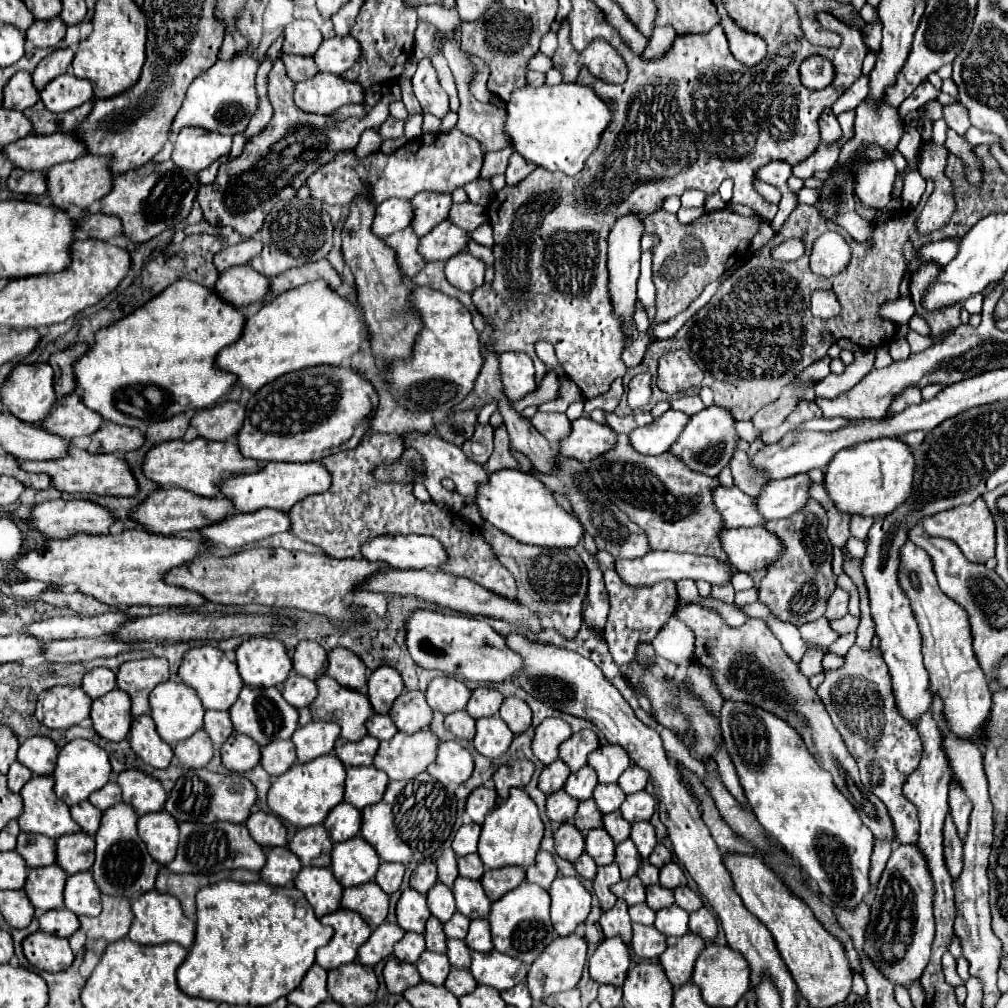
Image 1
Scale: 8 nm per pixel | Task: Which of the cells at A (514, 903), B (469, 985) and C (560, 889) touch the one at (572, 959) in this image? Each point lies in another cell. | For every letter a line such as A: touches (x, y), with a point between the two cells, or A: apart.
A: touches (542, 952)
B: apart
C: touches (566, 934)

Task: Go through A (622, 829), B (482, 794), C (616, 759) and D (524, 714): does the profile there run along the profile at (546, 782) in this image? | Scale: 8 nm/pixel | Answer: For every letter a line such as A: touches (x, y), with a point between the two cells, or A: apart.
A: apart
B: apart
C: apart
D: apart

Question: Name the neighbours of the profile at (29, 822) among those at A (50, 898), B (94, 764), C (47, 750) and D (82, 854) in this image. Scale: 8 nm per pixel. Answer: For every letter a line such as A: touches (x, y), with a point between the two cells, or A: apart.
A: apart
B: touches (57, 795)
C: touches (42, 775)
D: touches (67, 833)

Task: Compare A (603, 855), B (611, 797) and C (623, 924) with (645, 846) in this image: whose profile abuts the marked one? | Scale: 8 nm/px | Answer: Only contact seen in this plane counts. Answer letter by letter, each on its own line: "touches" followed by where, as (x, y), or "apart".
A: apart
B: apart
C: apart

